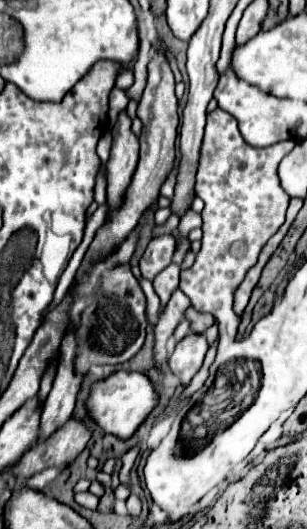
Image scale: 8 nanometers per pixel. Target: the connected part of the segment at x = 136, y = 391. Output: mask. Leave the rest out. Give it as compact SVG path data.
M116 371L90 387L90 395L86 399L86 411L90 419L104 429L104 433L128 439L138 429L138 425L148 417L148 413L154 409L156 403L158 393L146 375L136 371Z

